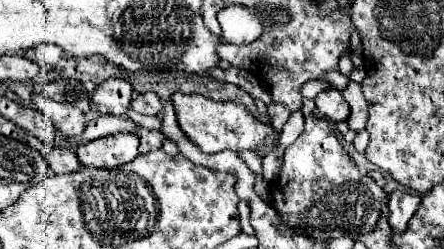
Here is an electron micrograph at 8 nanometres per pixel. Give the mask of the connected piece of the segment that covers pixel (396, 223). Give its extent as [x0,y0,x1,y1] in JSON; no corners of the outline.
[388,191,420,233]

